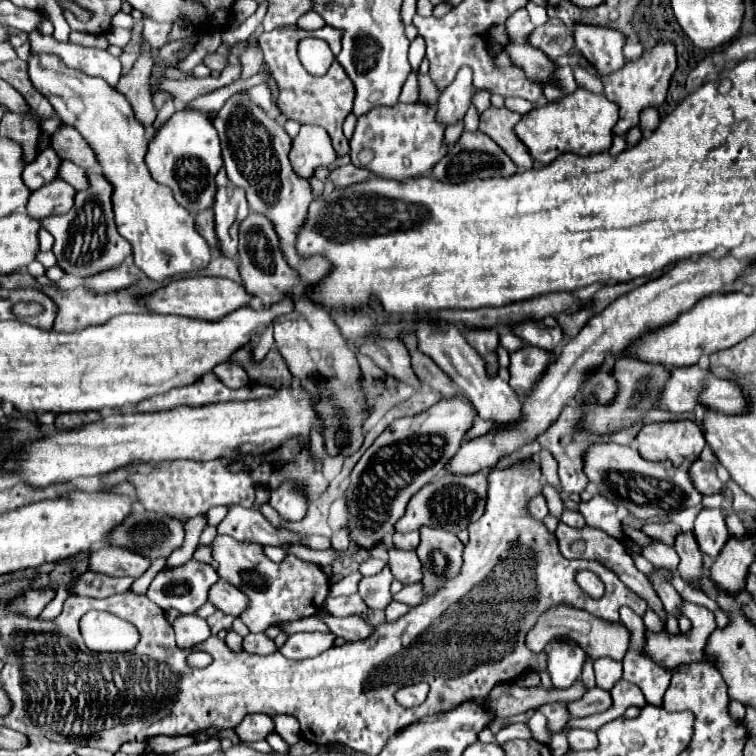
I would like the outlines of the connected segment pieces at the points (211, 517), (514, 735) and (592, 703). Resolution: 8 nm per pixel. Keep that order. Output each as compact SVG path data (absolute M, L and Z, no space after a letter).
M213 507L211 511L207 511L205 513L205 517L207 517L207 525L219 525L221 521L223 521L223 517L227 515L227 507Z
M525 723L507 725L507 727L503 727L503 729L495 735L495 739L497 739L499 745L505 743L505 741L511 741L511 739L527 739L527 737L531 737L531 731L529 731L529 727L527 727Z
M593 687L581 699L567 703L567 711L569 711L571 719L589 717L589 715L595 715L595 713L607 711L609 707L611 707L611 695L609 695L609 691L603 691L599 687Z

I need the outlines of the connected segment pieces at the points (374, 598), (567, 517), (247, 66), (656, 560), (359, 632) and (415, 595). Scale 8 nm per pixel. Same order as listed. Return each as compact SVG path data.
M385 567L381 573L377 573L373 577L365 577L359 583L359 595L363 597L367 607L385 609L389 605L389 601L391 601L391 591L389 591L391 581L393 581L393 575Z
M565 509L561 521L563 521L565 525L569 525L569 527L575 527L575 529L581 529L581 527L587 525L585 519L583 519L583 515L581 515L579 511L571 511L571 509Z
M259 46L248 48L239 59L242 65L240 79L247 79L257 74L264 63L264 55Z
M651 541L651 545L641 549L641 555L645 559L649 559L655 567L665 567L671 573L677 573L677 565L679 565L679 555L673 547L663 545L659 541Z
M355 615L343 617L343 619L329 617L327 627L329 627L329 631L333 631L335 635L339 635L347 641L365 641L373 633L373 629L369 625L365 625L361 617L355 617Z
M415 583L415 585L403 587L399 593L393 595L393 601L403 601L409 607L417 607L423 601L423 585L421 583Z

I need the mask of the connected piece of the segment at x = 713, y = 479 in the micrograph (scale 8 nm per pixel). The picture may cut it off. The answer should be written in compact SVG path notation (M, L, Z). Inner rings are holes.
M697 459L691 467L689 467L689 477L693 479L693 485L697 487L697 491L701 491L701 495L713 495L713 493L721 493L723 491L723 483L717 477L715 465L703 459Z

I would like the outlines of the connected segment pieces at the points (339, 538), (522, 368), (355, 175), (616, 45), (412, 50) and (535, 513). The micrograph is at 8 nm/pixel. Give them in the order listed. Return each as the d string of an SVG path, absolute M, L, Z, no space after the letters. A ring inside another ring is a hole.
M339 529L339 533L333 533L331 549L337 551L337 553L345 553L345 551L349 549L349 535L347 535L347 529Z
M523 347L523 349L513 351L509 357L511 357L509 385L515 389L515 393L519 397L523 397L541 379L541 375L549 367L549 363L555 359L555 353L539 349L539 347Z
M345 165L345 167L337 167L329 173L331 181L333 181L334 186L346 188L350 185L355 185L355 183L361 183L365 179L371 177L371 171L367 171L365 167L355 167L355 165Z
M579 25L575 27L575 45L577 49L581 51L581 55L595 67L597 75L609 75L617 69L621 69L625 65L625 59L623 59L623 45L625 45L625 37L619 33L619 31L613 31L613 29L601 29L601 27L589 27L589 25Z
M417 37L411 47L409 47L409 63L411 63L411 69L417 71L419 65L421 65L421 59L425 57L425 41L421 37Z
M535 495L533 499L529 499L529 503L527 503L527 511L531 513L533 519L539 519L539 521L541 521L541 519L549 513L547 503L545 503L545 497L543 497L543 495Z

